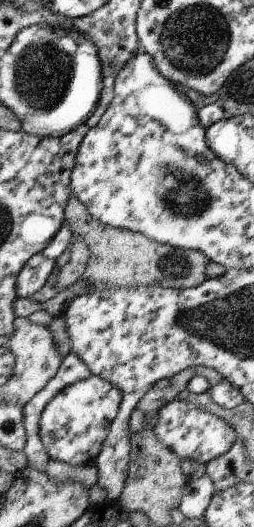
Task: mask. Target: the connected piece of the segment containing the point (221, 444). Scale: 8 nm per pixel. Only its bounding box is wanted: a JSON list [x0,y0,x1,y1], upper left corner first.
[154,399,238,464]

